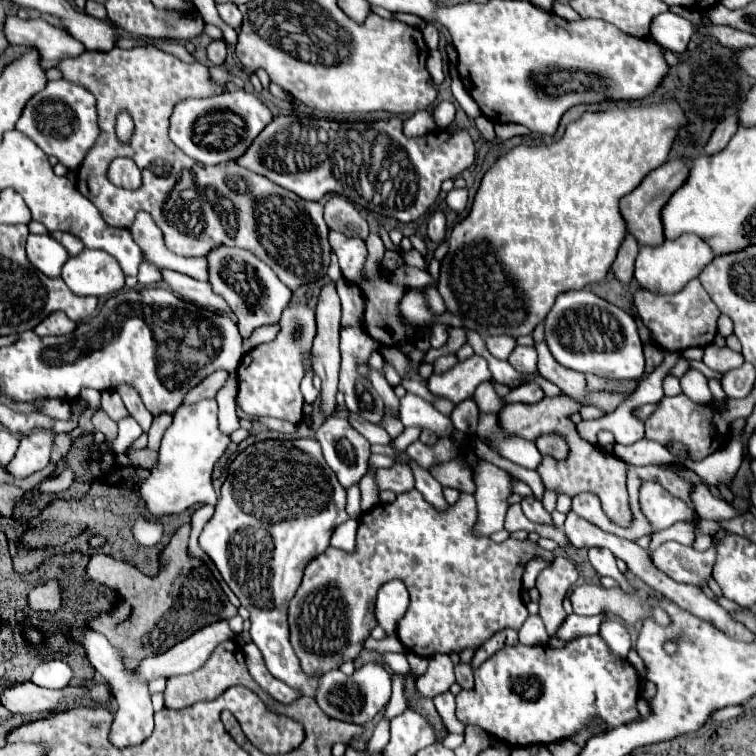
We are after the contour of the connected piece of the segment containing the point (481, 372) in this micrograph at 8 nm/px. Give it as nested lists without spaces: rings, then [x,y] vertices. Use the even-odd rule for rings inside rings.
[[[473,354],[471,358],[455,364],[445,374],[433,374],[427,386],[435,396],[445,396],[453,404],[459,404],[461,400],[471,398],[475,388],[485,380],[491,380],[487,360]]]

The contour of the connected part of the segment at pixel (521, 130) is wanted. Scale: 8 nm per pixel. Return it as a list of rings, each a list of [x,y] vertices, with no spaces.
[[[499,124],[499,126],[495,126],[495,132],[497,132],[497,138],[501,138],[501,140],[509,140],[513,136],[529,134],[529,130],[521,124]]]

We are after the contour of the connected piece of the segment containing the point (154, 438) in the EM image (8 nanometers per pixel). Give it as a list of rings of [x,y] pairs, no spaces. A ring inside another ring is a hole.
[[[161,414],[154,417],[151,427],[148,431],[148,448],[151,448],[151,450],[159,450],[163,435],[171,423],[172,415]]]

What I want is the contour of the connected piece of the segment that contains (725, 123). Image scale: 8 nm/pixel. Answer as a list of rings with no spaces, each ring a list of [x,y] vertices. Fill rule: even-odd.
[[[727,116],[725,120],[721,120],[715,126],[715,130],[713,130],[713,134],[711,134],[711,138],[705,146],[705,154],[721,152],[727,146],[727,142],[731,140],[731,136],[737,132],[737,128],[739,128],[739,118],[737,116]]]

